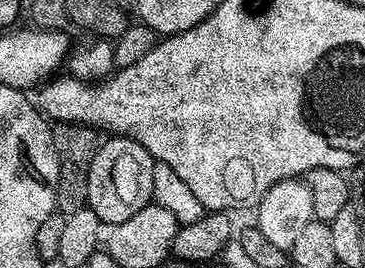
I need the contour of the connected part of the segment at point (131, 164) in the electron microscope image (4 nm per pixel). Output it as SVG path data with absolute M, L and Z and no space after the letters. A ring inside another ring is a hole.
M110 136L99 145L88 172L88 196L86 205L89 210L110 228L124 224L131 216L136 216L140 208L151 205L154 193L154 157L134 138Z

